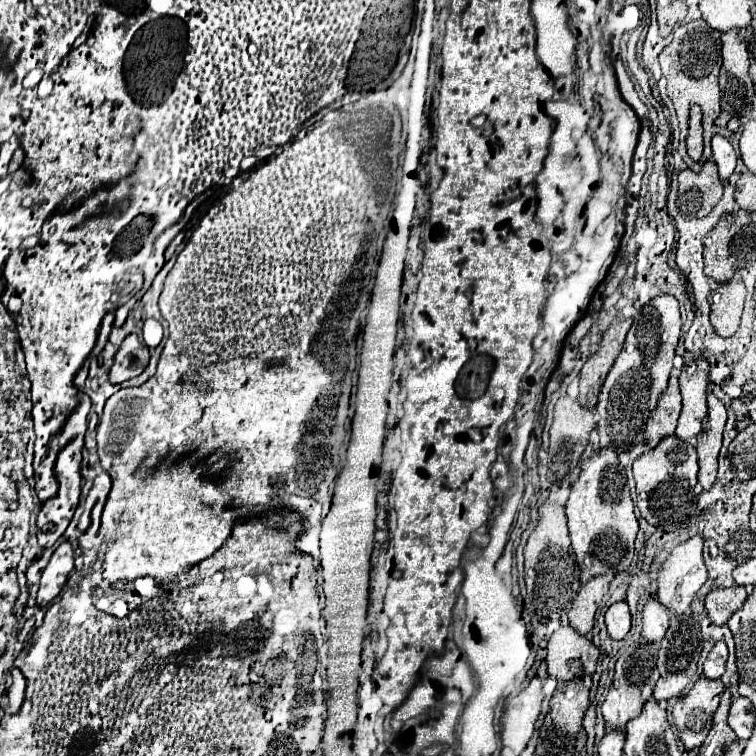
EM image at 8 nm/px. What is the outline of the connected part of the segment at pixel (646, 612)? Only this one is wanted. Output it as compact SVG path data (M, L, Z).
M651 598L643 606L641 618L643 618L643 638L659 644L669 628L669 610L665 610L665 606L661 606L657 598Z

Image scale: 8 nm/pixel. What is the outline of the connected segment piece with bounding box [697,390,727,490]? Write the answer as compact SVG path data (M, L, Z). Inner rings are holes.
M709 390L707 392L709 412L703 422L701 434L697 436L697 454L699 454L699 484L703 490L711 488L717 476L717 456L721 448L721 434L727 420L727 410L723 402Z

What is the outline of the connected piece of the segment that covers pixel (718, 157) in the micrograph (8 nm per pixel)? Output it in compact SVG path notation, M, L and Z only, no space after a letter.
M719 134L713 136L711 146L713 146L713 160L719 168L719 176L721 176L721 180L727 180L735 170L735 162L737 162L735 150L733 150L729 138L719 136Z

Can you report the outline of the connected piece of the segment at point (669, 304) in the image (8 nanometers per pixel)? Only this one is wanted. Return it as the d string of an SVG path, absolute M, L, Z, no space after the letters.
M671 294L655 296L641 314L635 318L621 354L609 370L597 402L597 428L601 436L601 448L613 446L615 450L629 450L637 438L643 438L645 422L655 410L661 392L667 388L669 372L673 368L673 356L681 332L679 302Z

